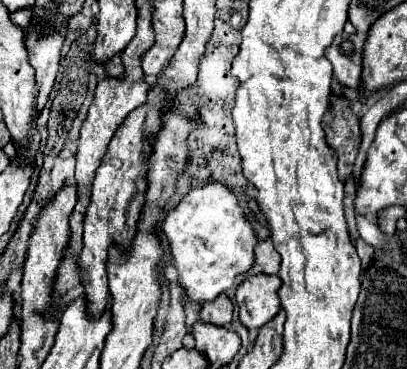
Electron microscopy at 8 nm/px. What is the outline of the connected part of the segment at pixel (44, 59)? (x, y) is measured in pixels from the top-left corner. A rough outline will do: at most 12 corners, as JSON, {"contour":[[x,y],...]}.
{"contour":[[64,31],[28,37],[36,109],[52,91]]}

